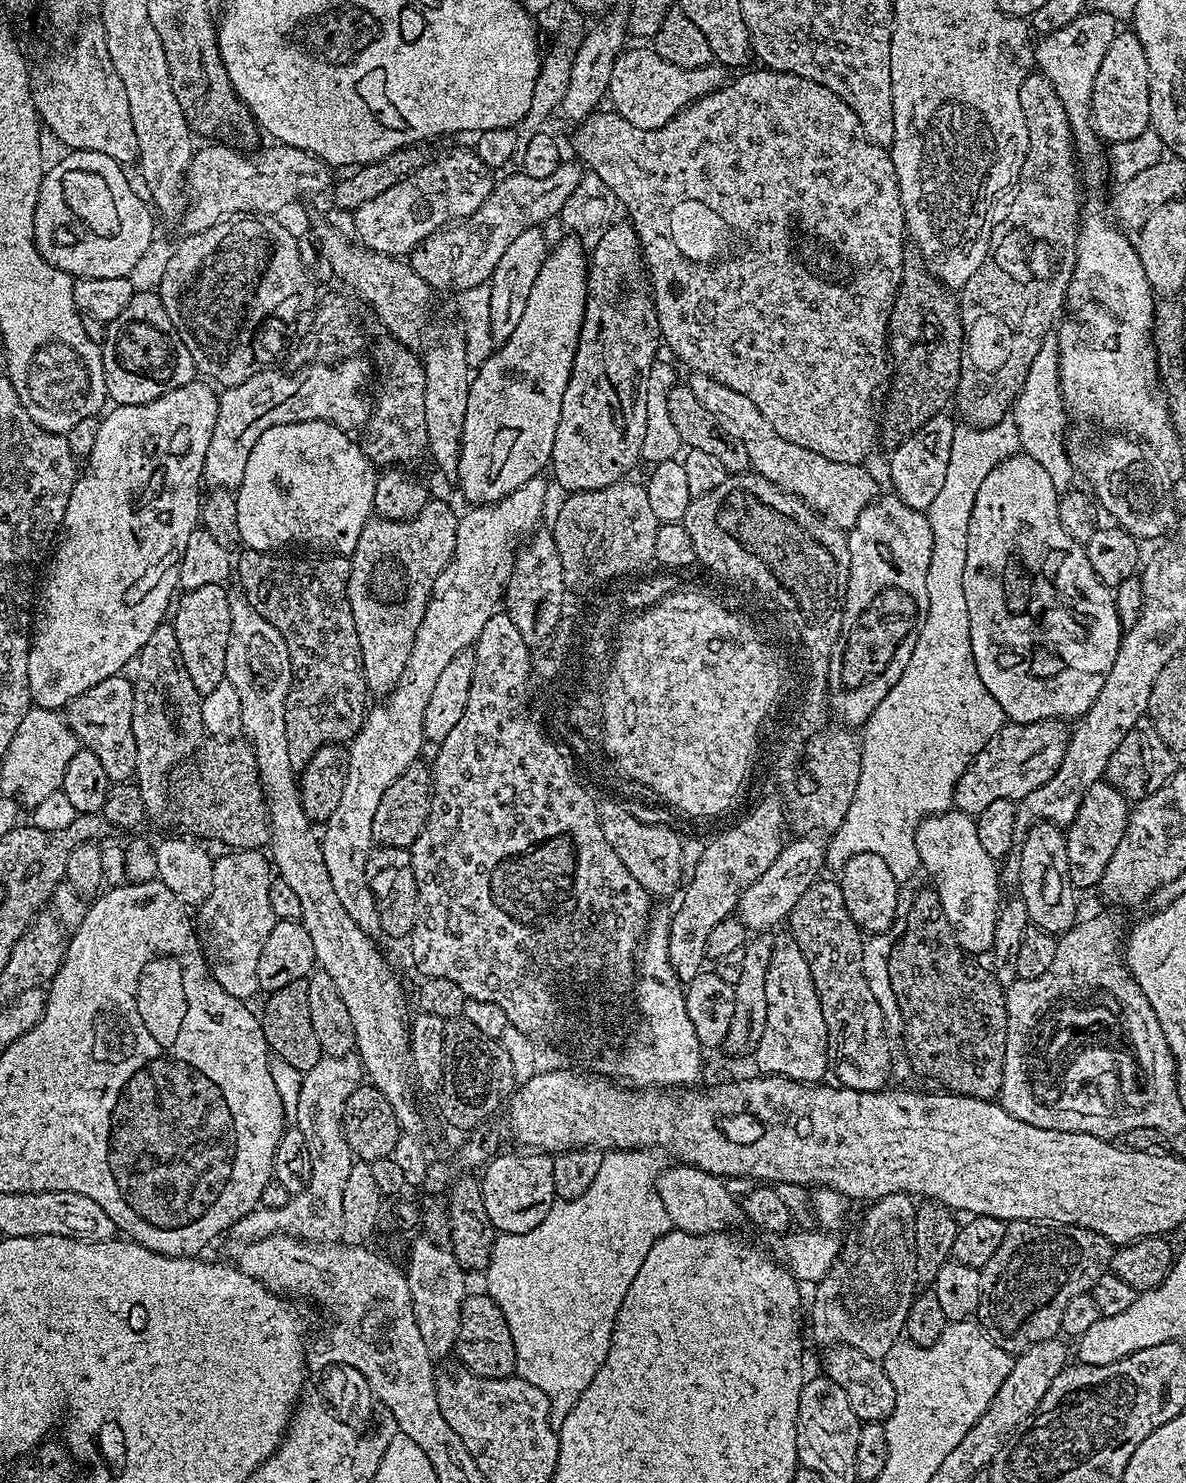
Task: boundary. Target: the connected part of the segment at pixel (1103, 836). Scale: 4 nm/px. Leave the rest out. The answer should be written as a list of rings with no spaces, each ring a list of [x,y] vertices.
[[[1105,779],[1094,782],[1094,786],[1086,790],[1086,798],[1082,798],[1082,806],[1078,806],[1074,822],[1066,828],[1066,850],[1073,888],[1095,889],[1099,885],[1102,874],[1106,874],[1106,866],[1110,866],[1114,850],[1118,850],[1118,842],[1122,842],[1122,834],[1126,834],[1129,811],[1129,800]]]

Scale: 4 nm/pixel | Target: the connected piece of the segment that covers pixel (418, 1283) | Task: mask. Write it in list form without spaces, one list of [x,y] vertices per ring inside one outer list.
[[[419,1238],[408,1252],[406,1275],[410,1286],[410,1298],[414,1302],[414,1322],[418,1322],[418,1331],[422,1333],[422,1342],[434,1358],[453,1355],[460,1319],[462,1302],[469,1291],[464,1281],[466,1269],[457,1262],[451,1247],[439,1248],[427,1238]]]

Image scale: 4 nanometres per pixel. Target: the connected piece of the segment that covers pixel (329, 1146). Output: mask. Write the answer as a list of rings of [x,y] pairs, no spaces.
[[[324,1056],[318,1066],[314,1066],[309,1072],[303,1073],[302,1095],[298,1098],[298,1110],[294,1117],[295,1127],[306,1138],[306,1146],[310,1154],[310,1178],[308,1185],[302,1192],[295,1193],[291,1200],[281,1209],[266,1209],[257,1207],[255,1212],[242,1218],[231,1228],[231,1235],[236,1235],[243,1242],[260,1240],[263,1236],[273,1236],[279,1232],[285,1232],[288,1236],[298,1236],[301,1240],[327,1244],[340,1240],[342,1234],[342,1190],[346,1187],[346,1177],[354,1163],[354,1157],[350,1146],[346,1142],[344,1133],[344,1111],[346,1102],[354,1090],[358,1090],[366,1073],[360,1063],[359,1056]]]

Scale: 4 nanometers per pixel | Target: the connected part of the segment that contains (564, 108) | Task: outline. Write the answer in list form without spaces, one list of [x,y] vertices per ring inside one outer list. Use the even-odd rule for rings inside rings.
[[[608,10],[603,13],[602,18],[596,25],[589,27],[584,33],[584,41],[574,58],[574,66],[570,72],[570,86],[566,86],[566,94],[558,105],[559,115],[564,115],[571,122],[584,120],[601,107],[600,99],[603,101],[608,95],[608,83],[610,74],[614,70],[614,64],[621,52],[625,51],[624,39],[629,39],[630,33],[623,11],[612,12]]]

